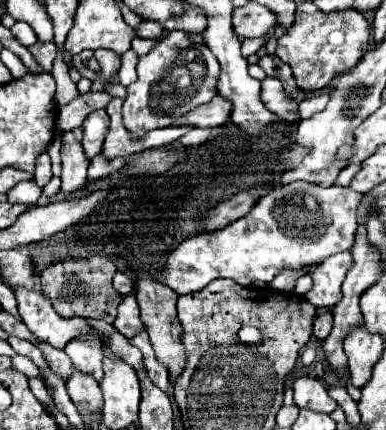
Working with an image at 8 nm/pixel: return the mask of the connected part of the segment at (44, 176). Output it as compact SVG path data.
M40 157L40 163L36 167L36 175L34 181L38 187L44 187L48 181L52 179L52 171L50 171L50 159L48 157Z

